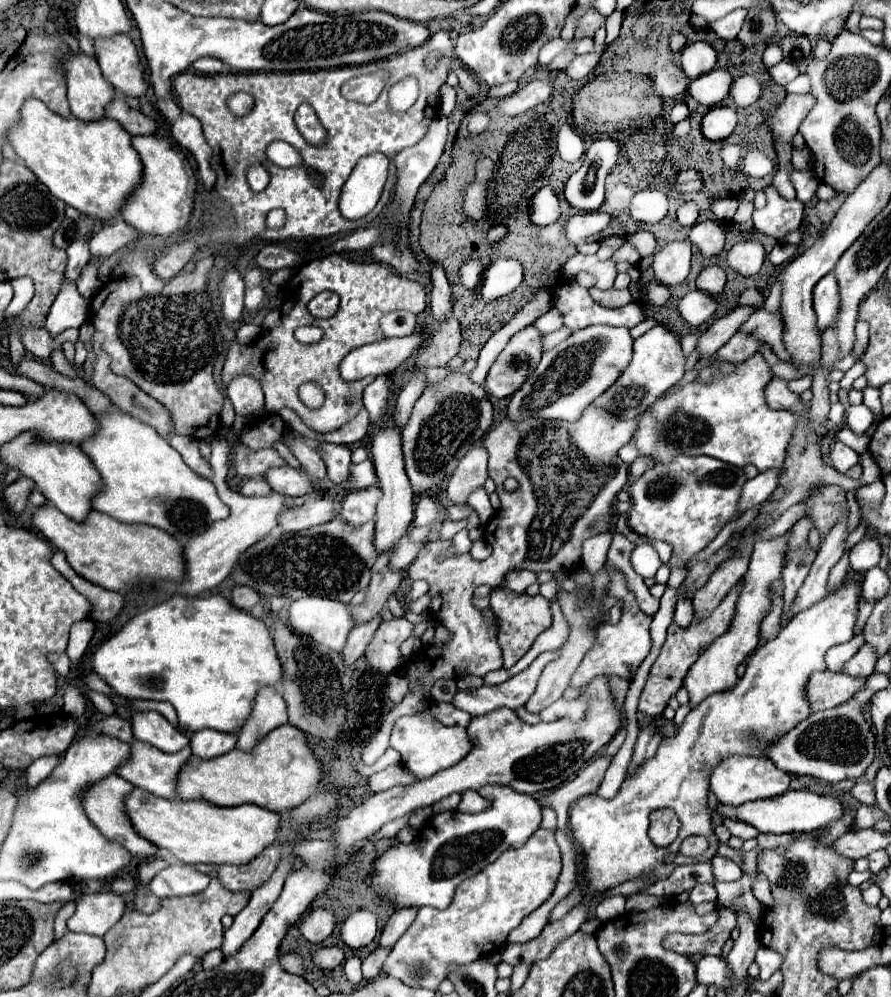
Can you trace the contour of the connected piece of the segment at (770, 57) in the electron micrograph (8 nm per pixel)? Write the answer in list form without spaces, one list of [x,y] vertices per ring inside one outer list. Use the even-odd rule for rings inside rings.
[[[770,43],[764,51],[764,65],[766,67],[774,67],[776,63],[780,63],[784,57],[782,57],[782,49],[776,45],[776,43]]]

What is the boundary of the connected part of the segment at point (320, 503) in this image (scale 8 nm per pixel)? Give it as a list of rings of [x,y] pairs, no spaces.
[[[308,497],[302,507],[286,509],[280,515],[280,527],[284,531],[304,531],[314,525],[328,523],[340,513],[340,503],[326,497]]]

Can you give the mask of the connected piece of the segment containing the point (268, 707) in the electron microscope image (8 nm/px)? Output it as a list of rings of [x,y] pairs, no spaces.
[[[276,687],[260,689],[254,711],[238,735],[236,749],[240,751],[254,749],[272,729],[284,723],[288,723],[288,715],[282,693]]]

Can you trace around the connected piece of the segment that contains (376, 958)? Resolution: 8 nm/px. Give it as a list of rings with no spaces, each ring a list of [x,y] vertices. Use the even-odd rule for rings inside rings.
[[[376,949],[376,951],[372,951],[366,959],[364,959],[364,963],[362,963],[362,973],[364,973],[364,979],[368,981],[368,979],[372,979],[372,977],[376,977],[376,973],[380,973],[380,965],[384,965],[384,957],[388,957],[388,953],[390,953],[390,949]]]

